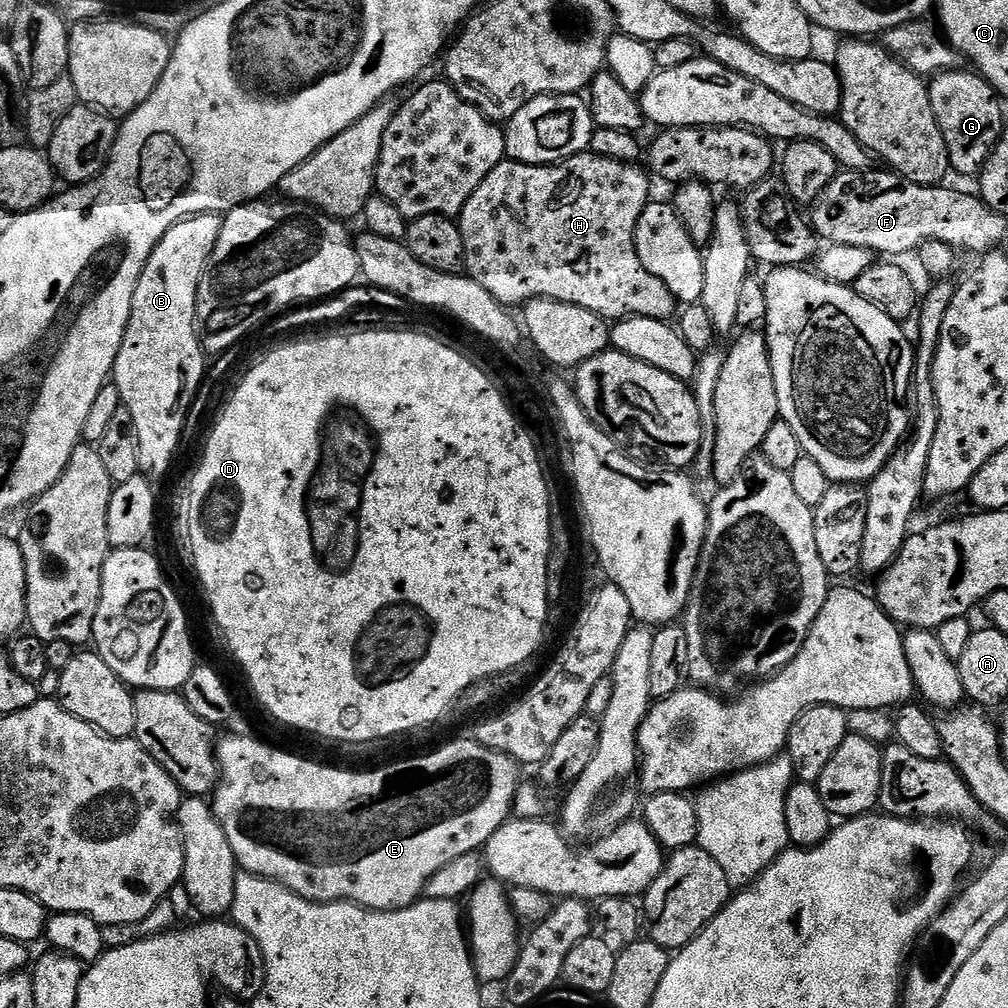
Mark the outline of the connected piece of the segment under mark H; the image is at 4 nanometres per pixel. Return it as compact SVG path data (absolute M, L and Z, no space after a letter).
M591 150L581 152L577 156L555 164L530 165L505 159L504 163L499 164L484 179L482 186L478 186L478 190L474 190L474 194L470 194L470 202L466 202L466 206L460 211L458 223L464 247L463 271L474 282L478 282L478 286L482 286L482 290L486 290L499 304L505 306L513 306L512 304L523 306L529 300L546 298L547 300L566 302L570 306L582 306L582 310L590 310L609 322L625 320L628 316L671 321L678 312L677 300L672 297L670 290L666 290L666 286L662 282L658 282L658 278L654 278L654 274L650 274L644 269L636 253L636 227L638 226L638 218L642 218L642 210L650 202L651 196L648 195L652 192L651 183L653 184L653 181L643 167L623 164L605 156L595 156Z

